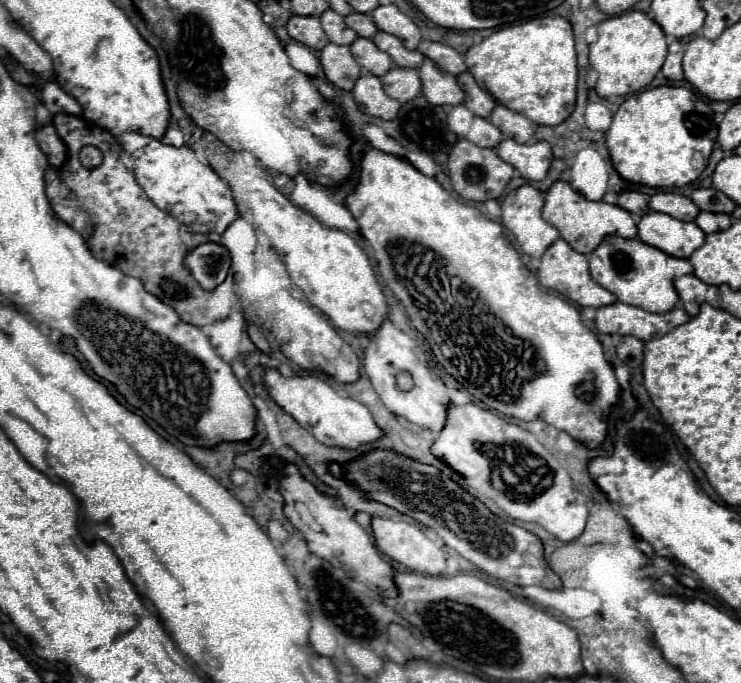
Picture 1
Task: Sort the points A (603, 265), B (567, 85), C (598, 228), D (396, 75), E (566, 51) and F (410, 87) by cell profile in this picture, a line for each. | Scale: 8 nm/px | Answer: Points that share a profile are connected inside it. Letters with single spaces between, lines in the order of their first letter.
A
B E
C
D F

